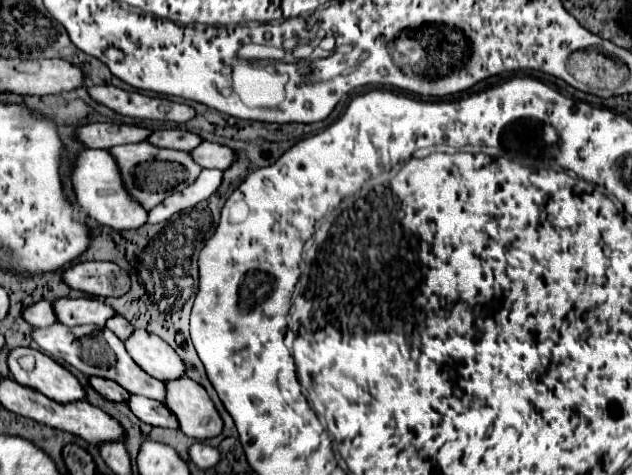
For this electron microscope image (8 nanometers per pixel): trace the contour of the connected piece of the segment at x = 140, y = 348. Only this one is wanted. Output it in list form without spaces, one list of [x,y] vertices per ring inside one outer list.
[[[133,330],[133,334],[123,342],[129,356],[139,362],[139,366],[153,378],[173,380],[183,376],[185,364],[159,336],[147,330]]]

